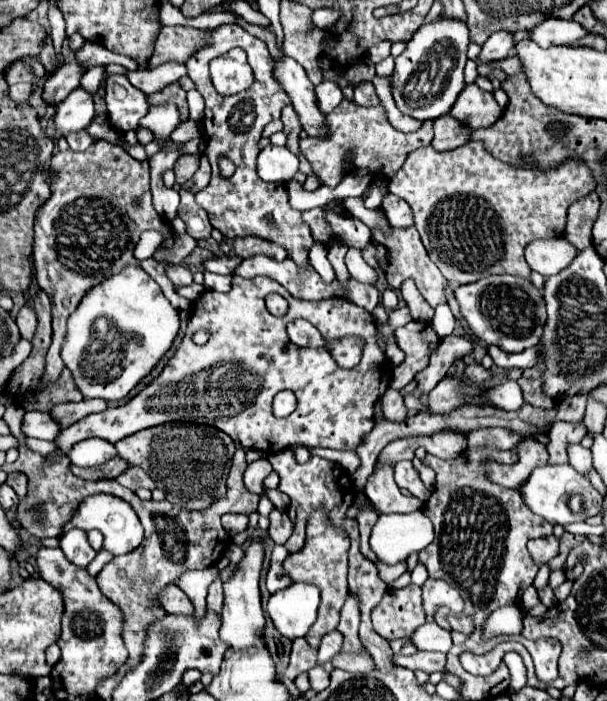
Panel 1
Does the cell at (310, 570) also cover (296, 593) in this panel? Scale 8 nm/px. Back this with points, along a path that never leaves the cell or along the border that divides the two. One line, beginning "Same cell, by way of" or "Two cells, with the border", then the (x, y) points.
Two cells, with the border (292, 583), (309, 583), (317, 586), (320, 590), (318, 616), (314, 626), (305, 637)

